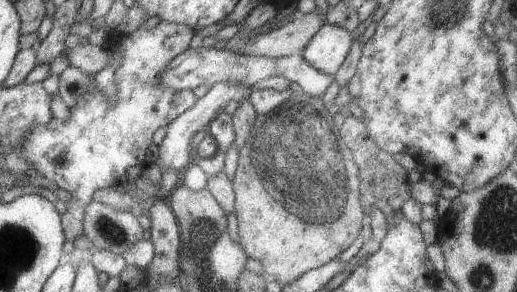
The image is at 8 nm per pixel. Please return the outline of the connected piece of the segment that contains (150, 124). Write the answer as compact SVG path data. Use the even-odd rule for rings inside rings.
M159 22L151 29L141 25L128 34L111 34L111 39L105 45L105 51L108 55L107 65L110 66L115 61L115 56L119 59L119 65L115 67L114 71L115 103L109 104L107 97L95 84L92 90L85 92L75 105L68 108L69 116L64 122L53 117L45 125L33 124L20 143L20 157L24 158L33 170L36 170L34 174L42 175L45 179L52 181L57 188L64 189L71 195L71 203L65 205L65 212L61 214L61 225L64 226L65 239L71 242L84 235L82 219L86 206L92 201L92 193L101 188L113 187L117 183L126 183L129 167L138 166L143 169L148 163L145 150L151 143L153 132L159 127L165 127L180 113L193 107L196 100L192 90L177 91L161 84L159 79L160 73L166 68L169 60L189 48L193 29L188 25Z

